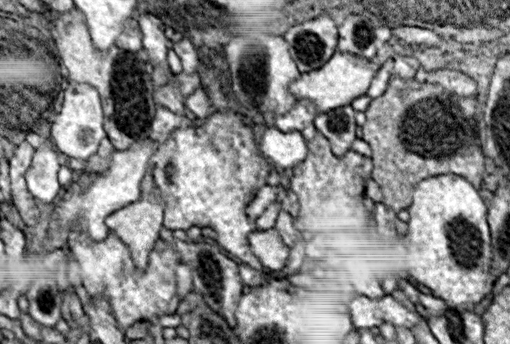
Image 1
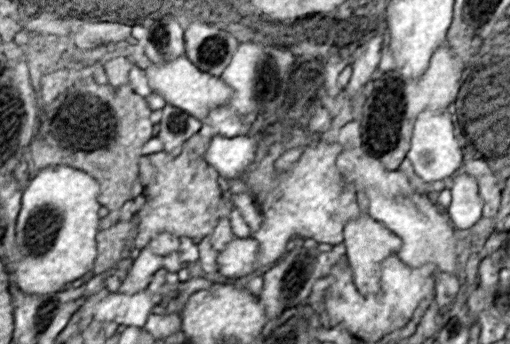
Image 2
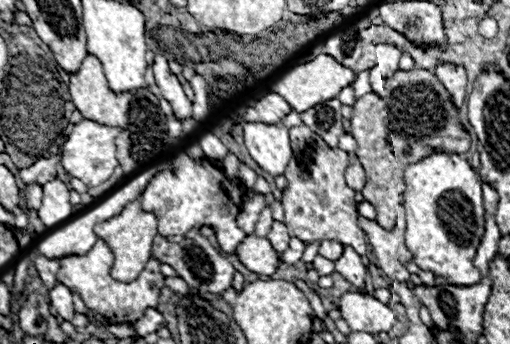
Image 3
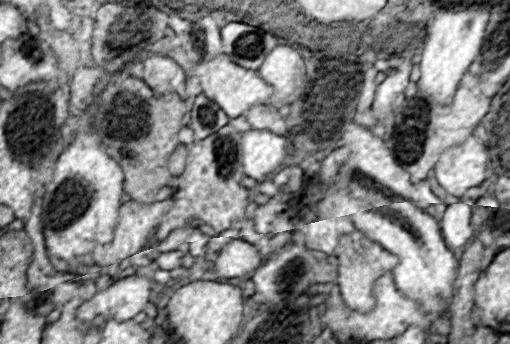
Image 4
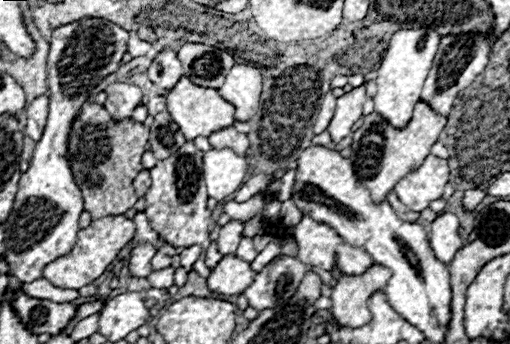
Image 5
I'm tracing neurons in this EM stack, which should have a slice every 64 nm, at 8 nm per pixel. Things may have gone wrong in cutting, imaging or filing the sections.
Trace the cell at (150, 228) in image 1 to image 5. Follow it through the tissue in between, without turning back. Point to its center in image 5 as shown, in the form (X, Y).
(349, 297)

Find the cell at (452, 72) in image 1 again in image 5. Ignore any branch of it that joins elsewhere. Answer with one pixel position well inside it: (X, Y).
(37, 110)

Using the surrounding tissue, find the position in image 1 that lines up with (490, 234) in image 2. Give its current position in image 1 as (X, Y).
(16, 206)

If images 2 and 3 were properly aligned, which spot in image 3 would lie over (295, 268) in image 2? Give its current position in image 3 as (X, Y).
(203, 261)

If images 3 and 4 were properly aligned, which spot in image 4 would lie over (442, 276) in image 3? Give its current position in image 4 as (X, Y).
(72, 268)

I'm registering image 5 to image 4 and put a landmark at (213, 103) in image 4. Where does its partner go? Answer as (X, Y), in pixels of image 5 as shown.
(171, 123)

